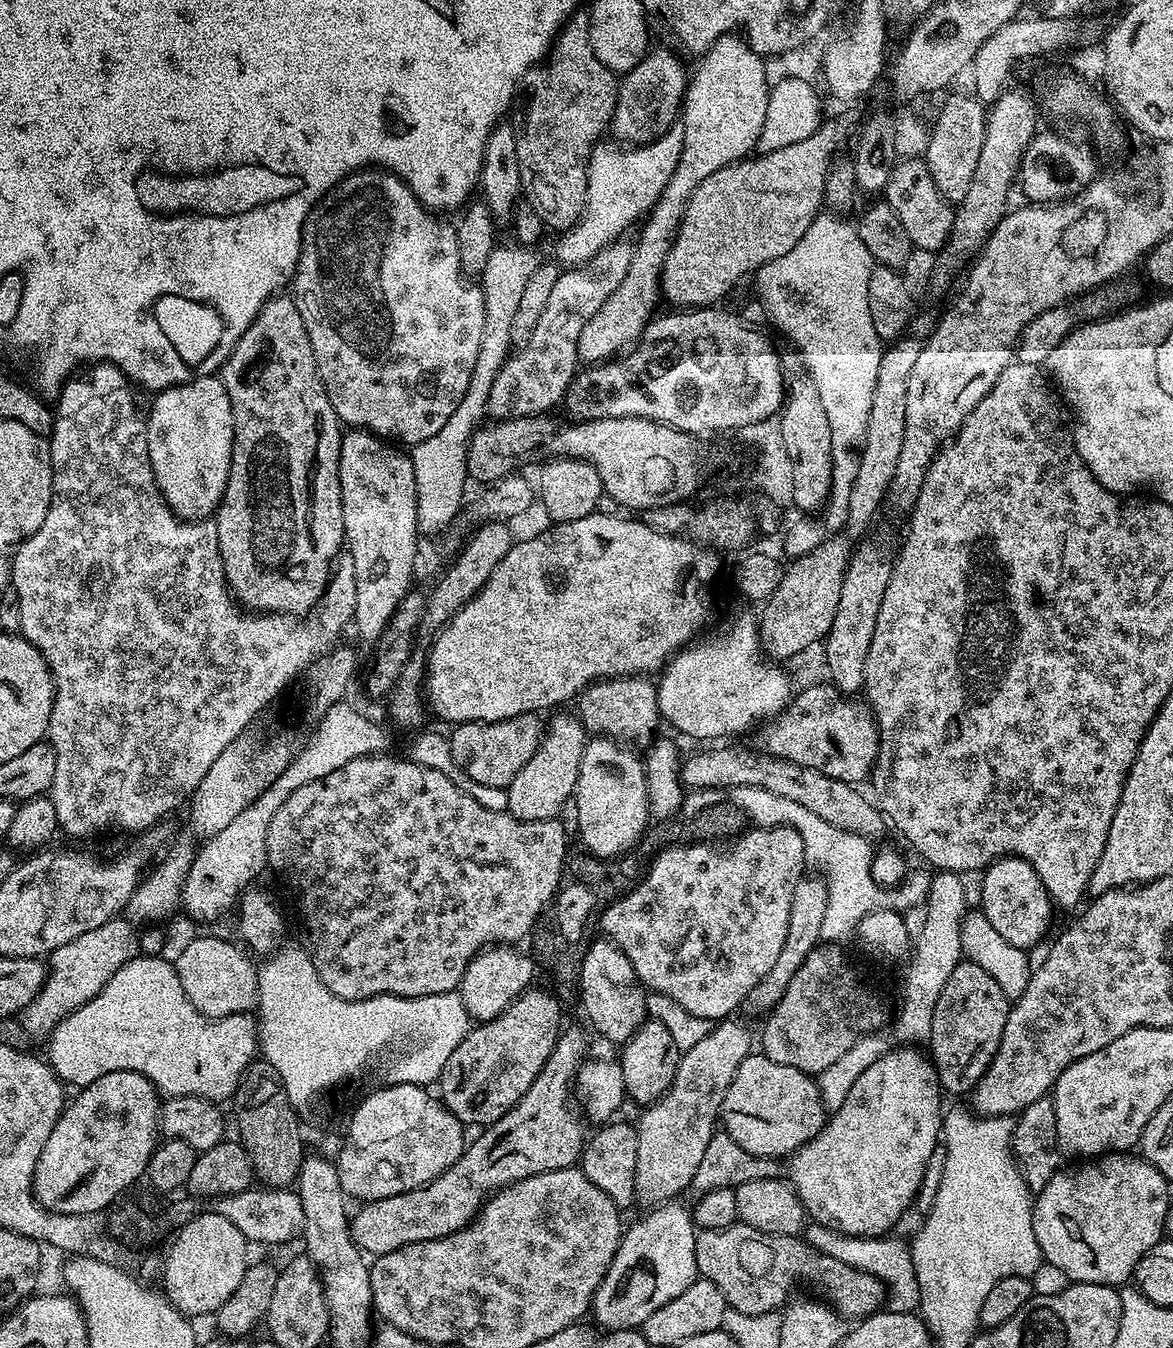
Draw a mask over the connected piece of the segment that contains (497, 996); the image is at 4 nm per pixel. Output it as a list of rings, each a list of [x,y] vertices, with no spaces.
[[[489,946],[466,966],[458,991],[473,1021],[496,1020],[514,1000],[533,987],[532,975],[538,972],[537,965],[531,955],[523,956],[516,950],[512,946]]]

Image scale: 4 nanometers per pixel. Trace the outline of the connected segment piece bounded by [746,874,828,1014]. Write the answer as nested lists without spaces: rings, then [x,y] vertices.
[[[816,874],[805,875],[794,886],[794,898],[790,902],[790,926],[786,926],[786,946],[778,953],[778,959],[774,961],[774,966],[770,966],[766,978],[750,990],[746,1001],[747,1007],[752,1007],[754,1011],[767,1014],[782,1002],[782,994],[786,994],[786,986],[790,986],[790,978],[798,974],[802,962],[821,943],[822,918],[826,915],[826,902],[828,901],[828,887],[824,885],[823,879]]]

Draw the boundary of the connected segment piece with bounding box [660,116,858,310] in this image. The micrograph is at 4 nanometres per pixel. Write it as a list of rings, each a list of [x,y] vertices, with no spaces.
[[[836,116],[833,120],[825,119],[819,128],[814,128],[808,136],[801,140],[793,140],[788,146],[782,146],[773,152],[760,152],[751,158],[737,160],[730,166],[722,166],[722,170],[714,170],[714,174],[710,174],[710,178],[706,178],[694,190],[694,194],[690,198],[690,202],[686,206],[683,218],[680,219],[680,229],[676,235],[674,246],[670,250],[670,254],[666,254],[664,259],[664,271],[660,274],[660,287],[662,296],[665,301],[676,304],[677,309],[691,310],[694,308],[707,308],[720,302],[727,288],[732,288],[744,275],[754,274],[766,262],[774,262],[774,258],[782,258],[782,254],[787,254],[789,250],[794,250],[794,246],[798,246],[798,238],[802,238],[802,234],[806,234],[806,230],[810,230],[810,222],[814,222],[814,218],[820,215],[825,207],[824,191],[826,190],[826,180],[828,171],[830,171],[832,162],[838,156],[839,148],[853,139],[854,133],[858,128],[858,120],[852,116]]]

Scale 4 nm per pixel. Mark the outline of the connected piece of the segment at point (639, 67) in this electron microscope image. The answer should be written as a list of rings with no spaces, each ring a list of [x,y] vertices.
[[[660,48],[649,51],[644,60],[638,62],[633,69],[623,73],[616,90],[616,109],[612,115],[610,132],[617,136],[615,139],[620,142],[631,142],[633,145],[651,144],[652,141],[661,139],[672,128],[672,123],[677,123],[682,112],[684,93],[690,79],[689,73],[684,73],[684,64],[672,52]]]

